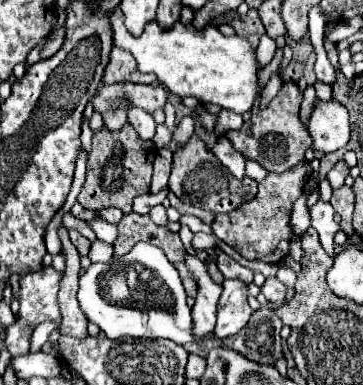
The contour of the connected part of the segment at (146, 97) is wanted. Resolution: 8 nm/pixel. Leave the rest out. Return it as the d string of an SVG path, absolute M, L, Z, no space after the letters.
M118 82L118 84L102 84L92 104L94 112L102 114L104 128L120 130L122 124L128 122L126 114L130 106L140 106L146 112L154 112L156 108L162 108L166 100L168 92L162 84Z

